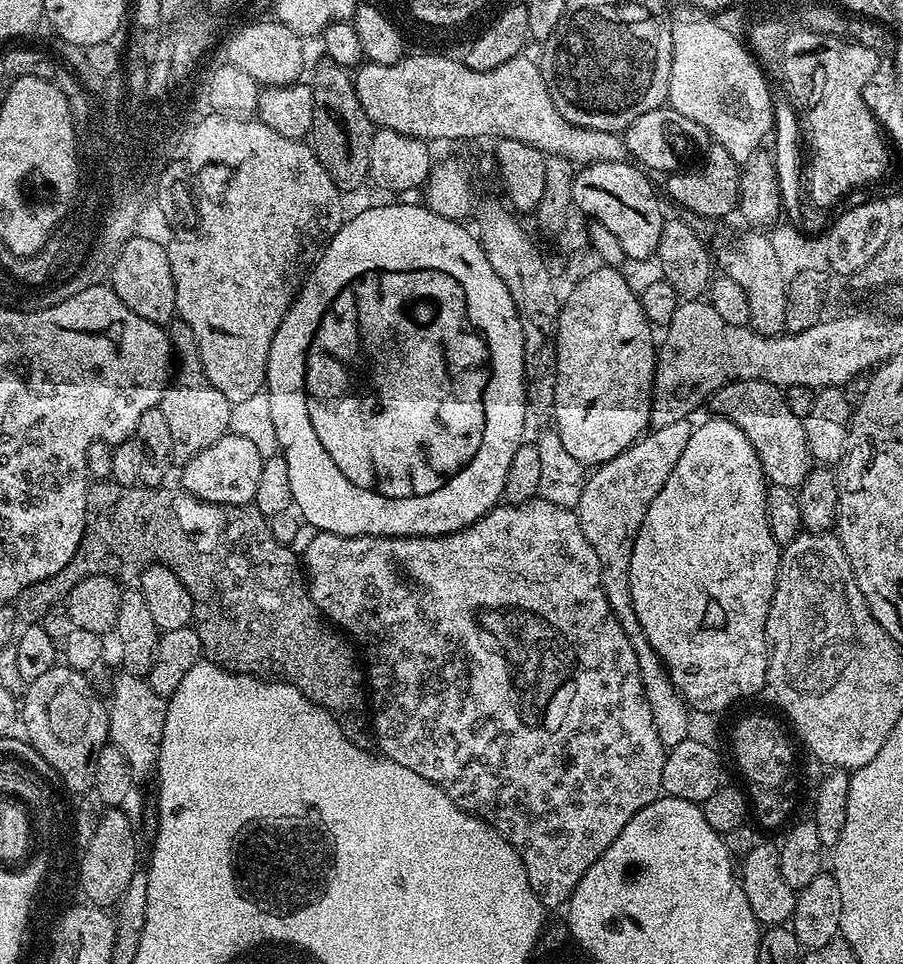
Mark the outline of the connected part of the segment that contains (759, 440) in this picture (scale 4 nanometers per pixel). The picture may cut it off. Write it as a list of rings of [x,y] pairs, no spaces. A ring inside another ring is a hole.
[[[736,380],[712,395],[711,411],[724,416],[750,438],[750,446],[758,454],[758,462],[764,471],[764,479],[771,486],[799,489],[814,467],[810,446],[806,442],[803,419],[794,414],[788,405],[788,397],[775,384],[765,380]]]

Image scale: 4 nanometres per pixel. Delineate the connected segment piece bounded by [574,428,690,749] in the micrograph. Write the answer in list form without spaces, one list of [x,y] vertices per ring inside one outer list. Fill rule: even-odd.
[[[652,428],[622,454],[618,454],[610,462],[599,465],[593,471],[596,473],[592,472],[587,477],[580,504],[574,509],[576,515],[580,517],[580,529],[582,534],[586,534],[586,542],[590,542],[590,546],[594,546],[594,554],[598,554],[600,581],[606,590],[606,598],[622,630],[626,630],[626,638],[630,638],[630,646],[634,646],[634,654],[638,658],[638,670],[642,674],[642,686],[646,690],[646,698],[654,714],[654,726],[665,749],[678,746],[678,742],[689,739],[690,709],[672,684],[668,669],[661,662],[660,656],[650,646],[642,630],[642,622],[638,622],[634,614],[634,602],[630,598],[628,579],[630,554],[634,550],[634,538],[638,538],[642,518],[646,518],[646,510],[650,510],[650,502],[658,498],[658,494],[666,486],[666,478],[670,478],[670,470],[678,466],[678,458],[682,458],[682,450],[686,450],[687,435],[672,435],[676,434],[666,434],[663,428]]]

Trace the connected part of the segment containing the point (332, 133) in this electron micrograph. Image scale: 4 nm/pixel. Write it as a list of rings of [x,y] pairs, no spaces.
[[[327,58],[321,61],[310,77],[314,98],[310,144],[326,174],[330,174],[341,193],[348,194],[355,188],[362,187],[364,180],[366,184],[369,179],[374,125],[366,110],[362,110],[362,102],[358,102],[356,81],[350,75],[349,69],[338,66]]]

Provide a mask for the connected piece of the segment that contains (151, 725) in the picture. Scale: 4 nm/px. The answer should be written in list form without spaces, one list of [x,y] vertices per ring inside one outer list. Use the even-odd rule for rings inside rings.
[[[125,671],[119,675],[112,688],[112,700],[110,696],[108,704],[108,738],[114,746],[118,746],[118,750],[122,750],[122,754],[126,754],[126,762],[130,762],[133,773],[140,777],[147,772],[151,773],[156,767],[168,701],[165,697],[154,694],[145,677]]]

